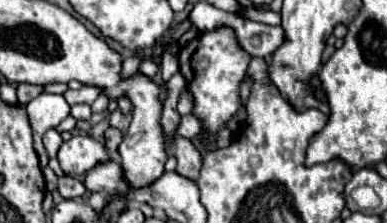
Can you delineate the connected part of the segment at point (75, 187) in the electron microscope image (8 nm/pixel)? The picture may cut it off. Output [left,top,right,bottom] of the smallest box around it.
[57,175,85,199]

